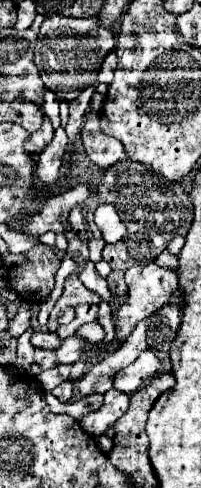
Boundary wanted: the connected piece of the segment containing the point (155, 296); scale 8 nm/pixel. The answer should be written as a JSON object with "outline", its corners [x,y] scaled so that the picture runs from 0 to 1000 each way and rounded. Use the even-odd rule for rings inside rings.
{"outline":[[[746,539],[746,543],[667,543],[647,547],[637,555],[637,600],[617,605],[617,621],[587,625],[587,633],[557,641],[557,658],[567,658],[567,699],[547,707],[597,707],[617,703],[657,674],[726,650],[746,650],[786,629],[806,629],[846,600],[886,592],[886,568],[866,555],[836,555],[836,551],[806,551],[786,547],[776,539]]]}

